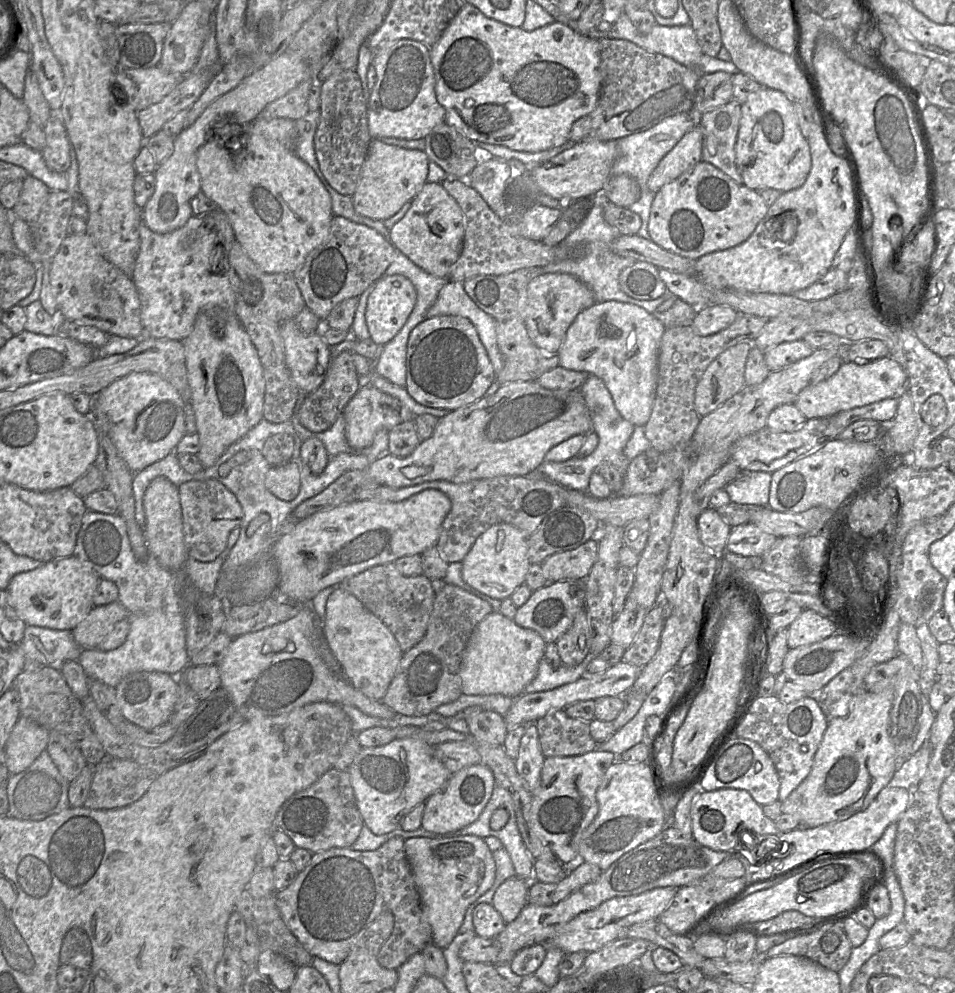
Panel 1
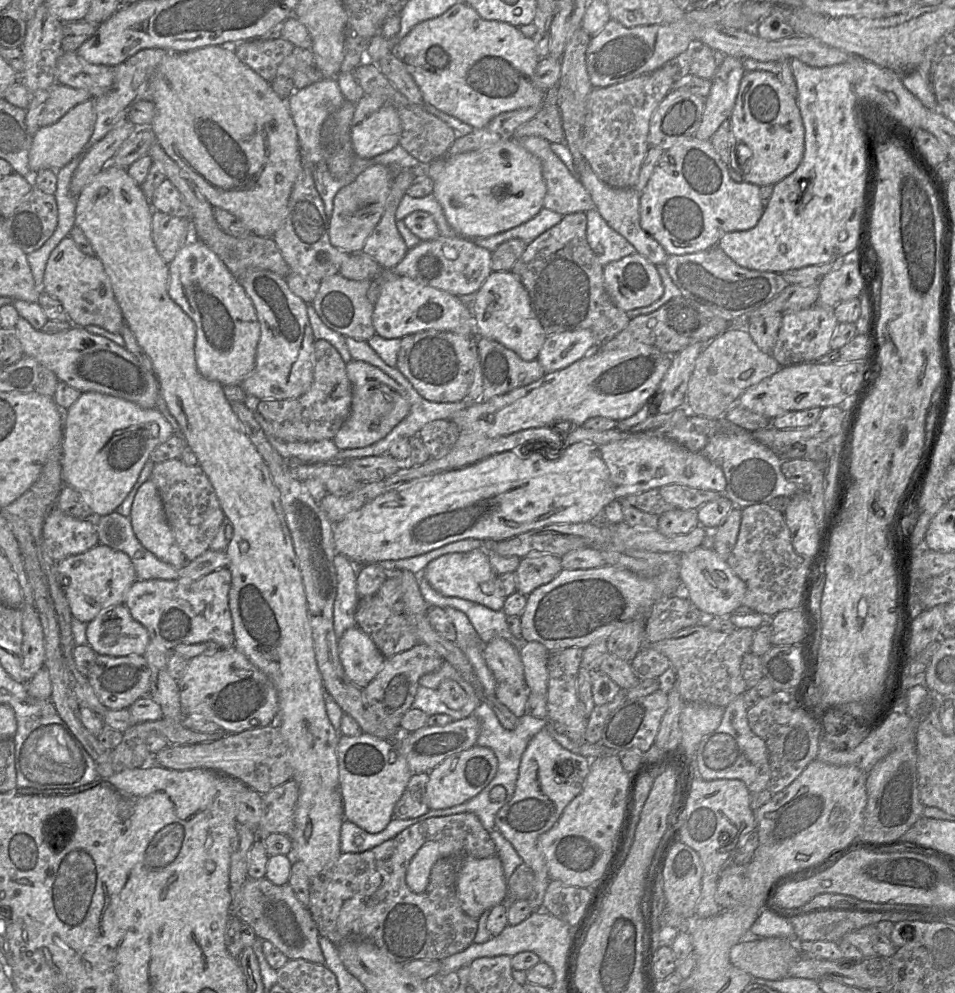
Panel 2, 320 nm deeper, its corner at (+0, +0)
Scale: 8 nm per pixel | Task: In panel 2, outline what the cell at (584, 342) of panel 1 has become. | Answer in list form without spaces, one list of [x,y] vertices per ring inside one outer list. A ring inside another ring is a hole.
[[[588,329],[560,332],[546,337],[537,360],[545,373],[551,373],[570,366],[596,347]]]

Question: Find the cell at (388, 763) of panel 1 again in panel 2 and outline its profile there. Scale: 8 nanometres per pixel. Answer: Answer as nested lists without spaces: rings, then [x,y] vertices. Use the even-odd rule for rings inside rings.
[[[361,732],[356,736],[340,735],[337,761],[344,819],[368,833],[381,832],[393,818],[394,807],[412,776],[405,757],[392,742]]]

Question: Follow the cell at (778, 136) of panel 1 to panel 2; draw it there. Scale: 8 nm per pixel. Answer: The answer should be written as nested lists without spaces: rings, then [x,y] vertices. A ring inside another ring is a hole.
[[[765,71],[746,72],[729,120],[736,143],[750,149],[744,183],[759,188],[773,187],[800,165],[804,156],[804,126],[796,97],[788,92],[778,76]]]

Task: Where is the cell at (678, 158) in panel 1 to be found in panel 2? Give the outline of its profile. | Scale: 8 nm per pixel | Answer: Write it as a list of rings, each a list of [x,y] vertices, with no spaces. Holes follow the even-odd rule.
[[[725,56],[712,78],[709,95],[704,102],[702,120],[695,133],[699,140],[711,140],[720,125],[729,120],[746,71],[743,59]]]

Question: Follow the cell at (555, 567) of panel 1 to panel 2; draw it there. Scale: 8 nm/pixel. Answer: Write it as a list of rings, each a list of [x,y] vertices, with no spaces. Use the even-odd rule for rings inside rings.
[[[530,554],[520,560],[514,571],[516,590],[528,596],[536,588],[552,581],[562,570],[561,557]]]

